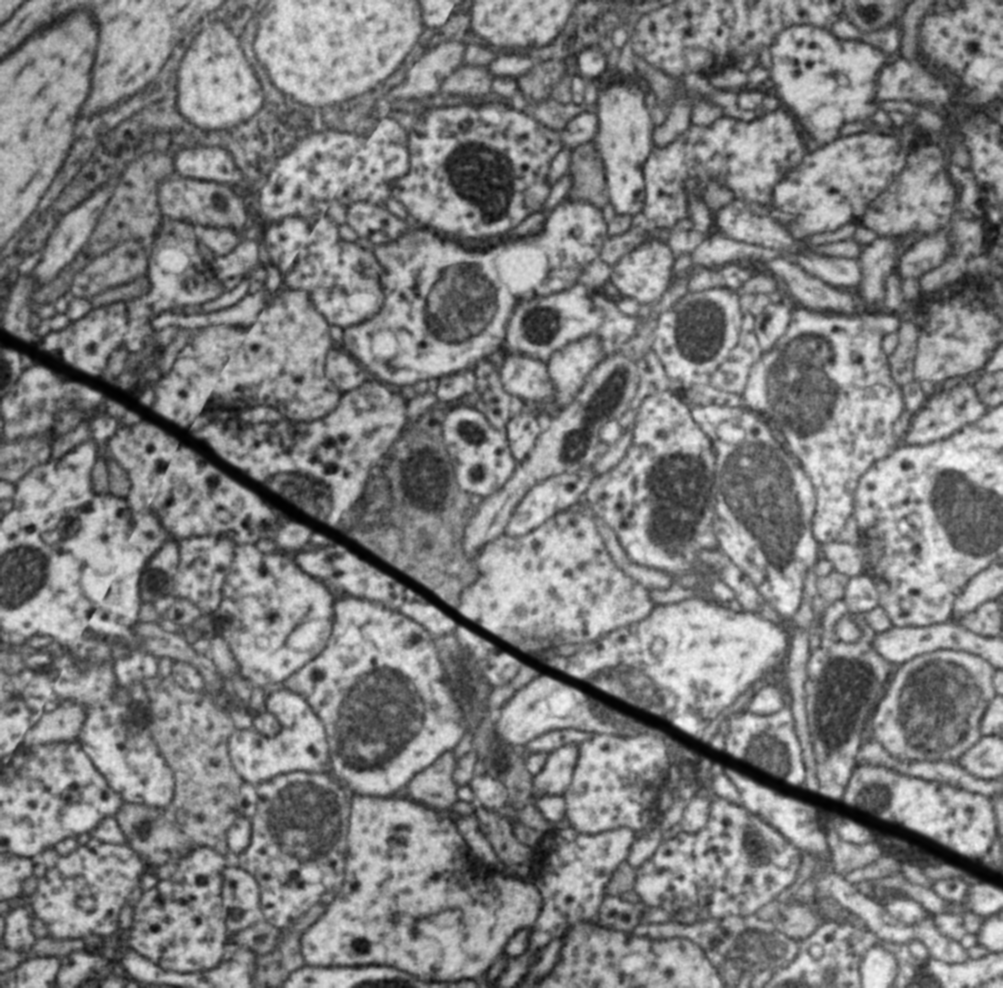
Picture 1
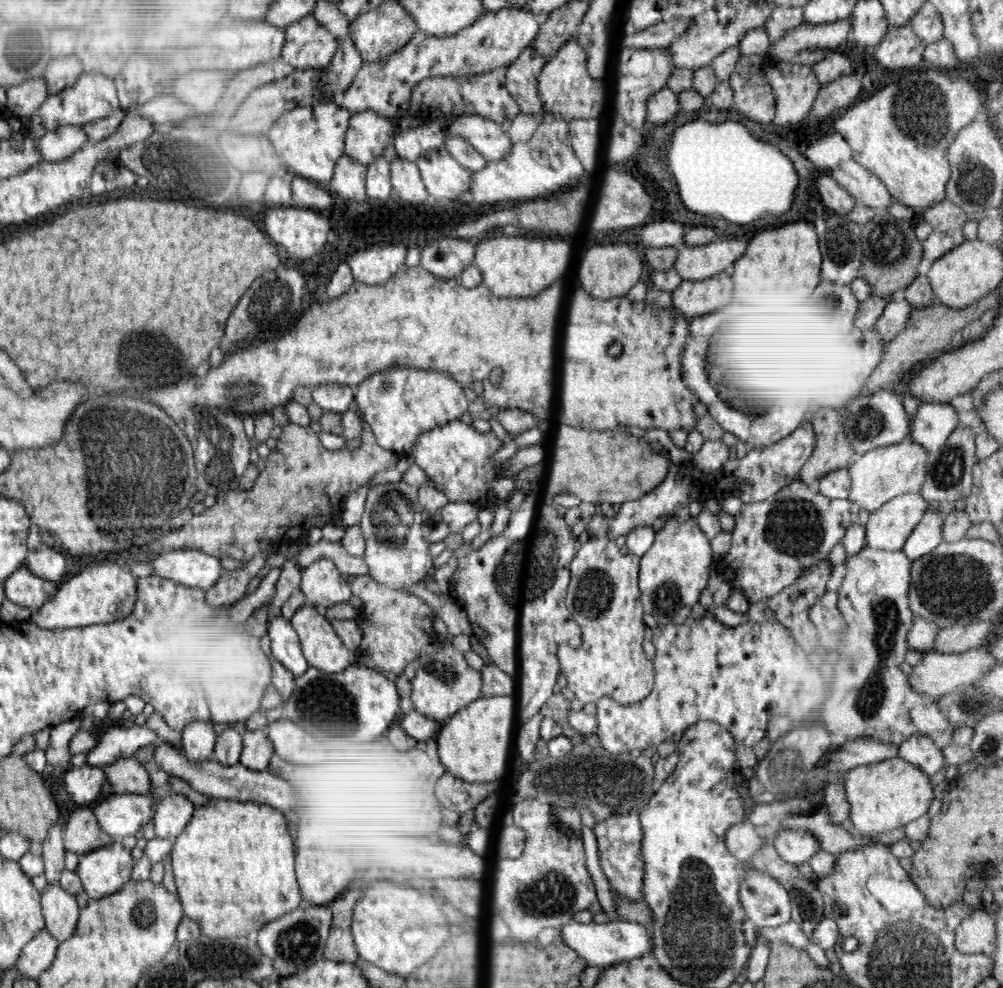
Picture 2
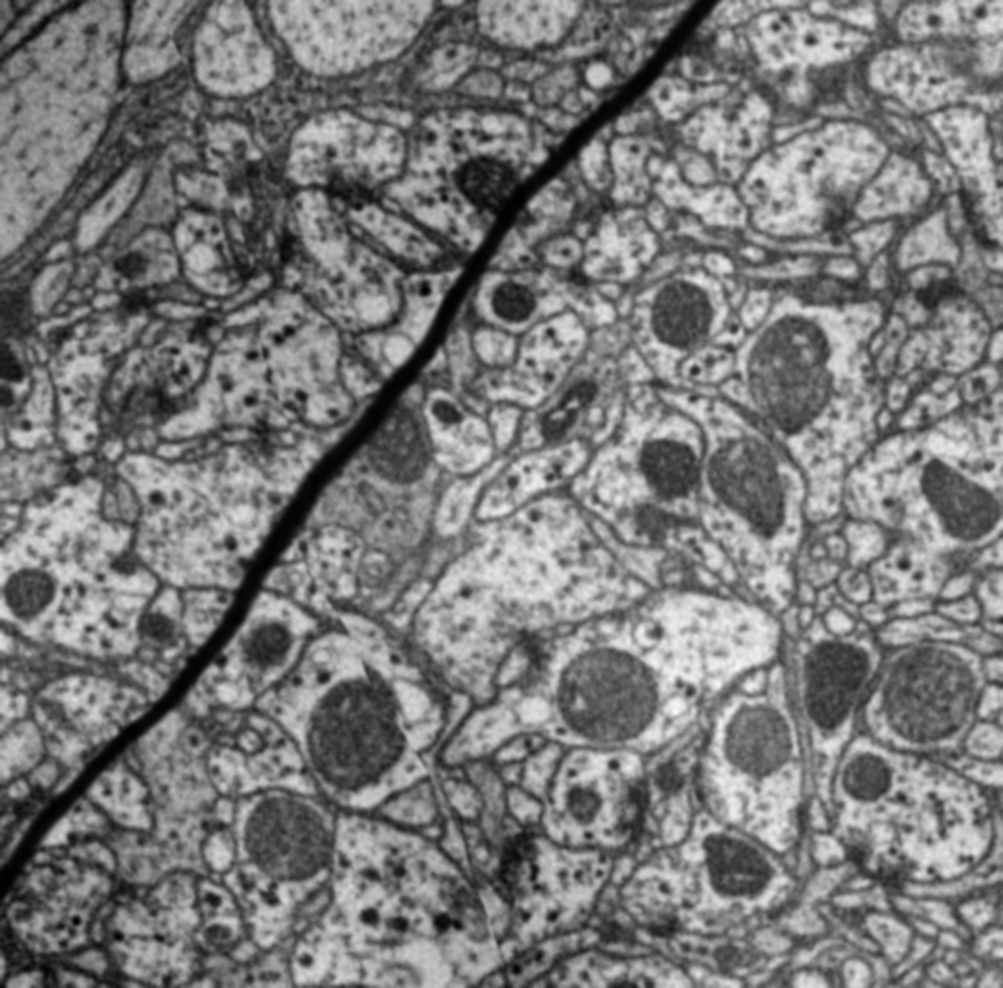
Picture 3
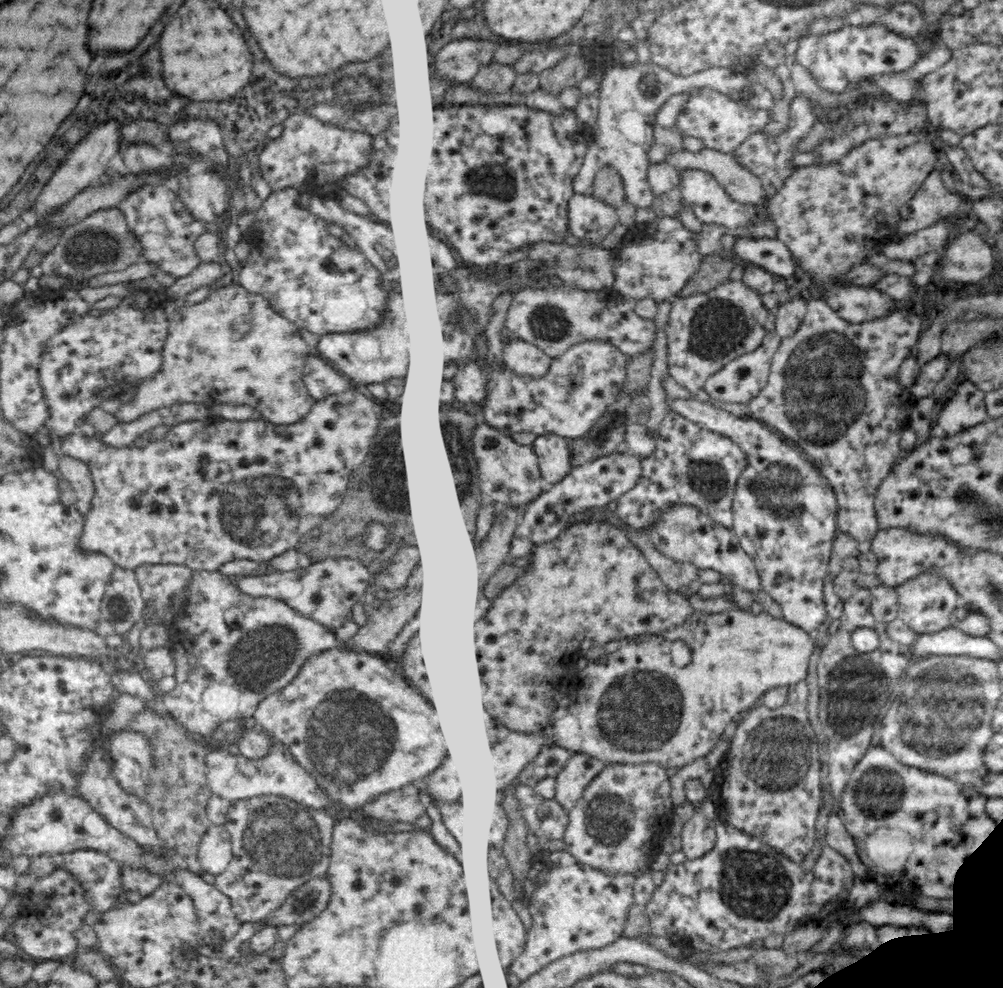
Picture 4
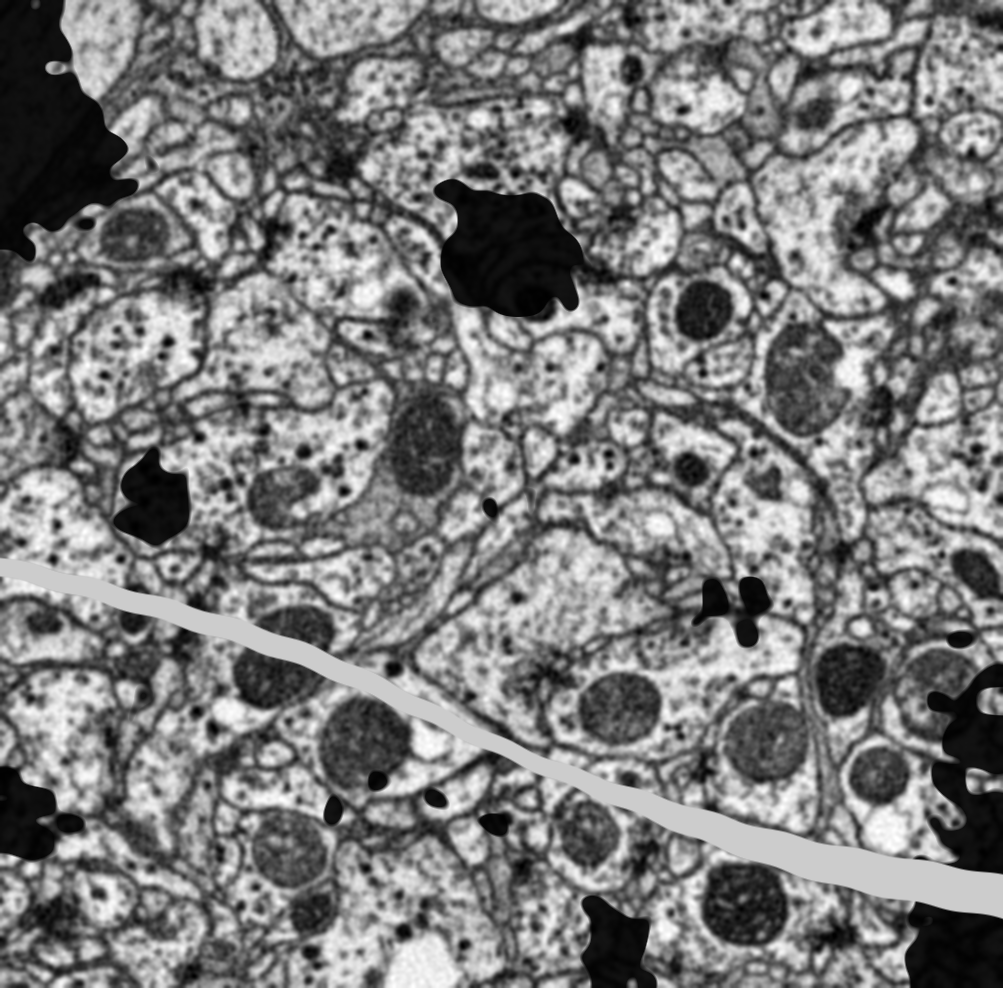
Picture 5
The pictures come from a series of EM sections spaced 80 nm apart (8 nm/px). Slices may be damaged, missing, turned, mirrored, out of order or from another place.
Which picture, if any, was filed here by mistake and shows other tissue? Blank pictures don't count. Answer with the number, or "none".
2

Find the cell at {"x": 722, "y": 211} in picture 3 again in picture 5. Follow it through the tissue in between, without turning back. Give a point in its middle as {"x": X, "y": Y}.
{"x": 684, "y": 174}

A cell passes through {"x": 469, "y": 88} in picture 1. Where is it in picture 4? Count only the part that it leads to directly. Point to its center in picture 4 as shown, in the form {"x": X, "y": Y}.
{"x": 499, "y": 78}

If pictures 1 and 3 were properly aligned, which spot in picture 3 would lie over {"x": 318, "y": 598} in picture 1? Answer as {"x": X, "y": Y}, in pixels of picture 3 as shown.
{"x": 287, "y": 614}

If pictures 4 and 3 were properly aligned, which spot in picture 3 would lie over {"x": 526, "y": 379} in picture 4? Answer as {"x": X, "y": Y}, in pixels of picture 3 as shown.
{"x": 486, "y": 355}

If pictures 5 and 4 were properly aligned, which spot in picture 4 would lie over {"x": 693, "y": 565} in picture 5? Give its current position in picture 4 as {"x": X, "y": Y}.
{"x": 714, "y": 571}

